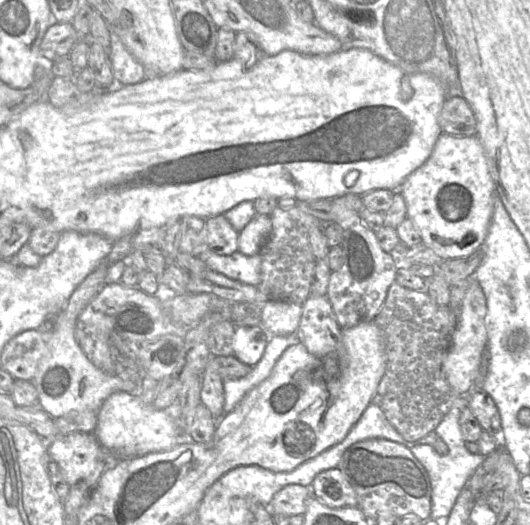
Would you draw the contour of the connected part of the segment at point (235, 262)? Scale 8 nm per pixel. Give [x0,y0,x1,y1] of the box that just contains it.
[197,247,262,286]

